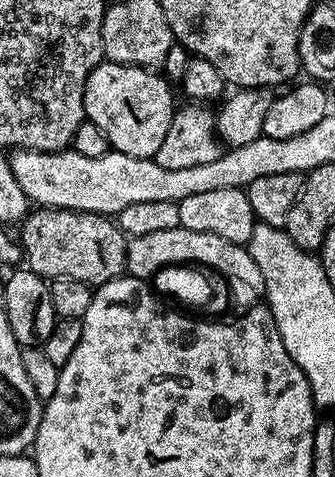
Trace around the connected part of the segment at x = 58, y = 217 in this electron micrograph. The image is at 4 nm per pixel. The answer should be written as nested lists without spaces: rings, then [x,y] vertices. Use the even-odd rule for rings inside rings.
[[[40,207],[29,212],[19,229],[22,257],[24,253],[28,260],[25,261],[27,268],[39,277],[82,279],[82,283],[95,287],[105,285],[125,272],[128,241],[117,222],[107,216],[99,213],[75,213],[72,209]]]

